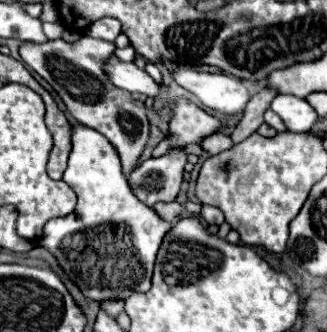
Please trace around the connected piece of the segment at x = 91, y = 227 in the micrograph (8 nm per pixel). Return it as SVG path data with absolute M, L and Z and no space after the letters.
M72 125L72 151L62 181L68 183L78 195L76 209L66 217L56 217L46 223L42 245L58 259L62 269L80 287L82 295L94 301L128 299L132 293L144 293L150 289L152 267L164 235L170 231L170 223L160 219L154 209L144 205L128 187L128 181L120 169L120 157L110 141L94 129L84 125Z

